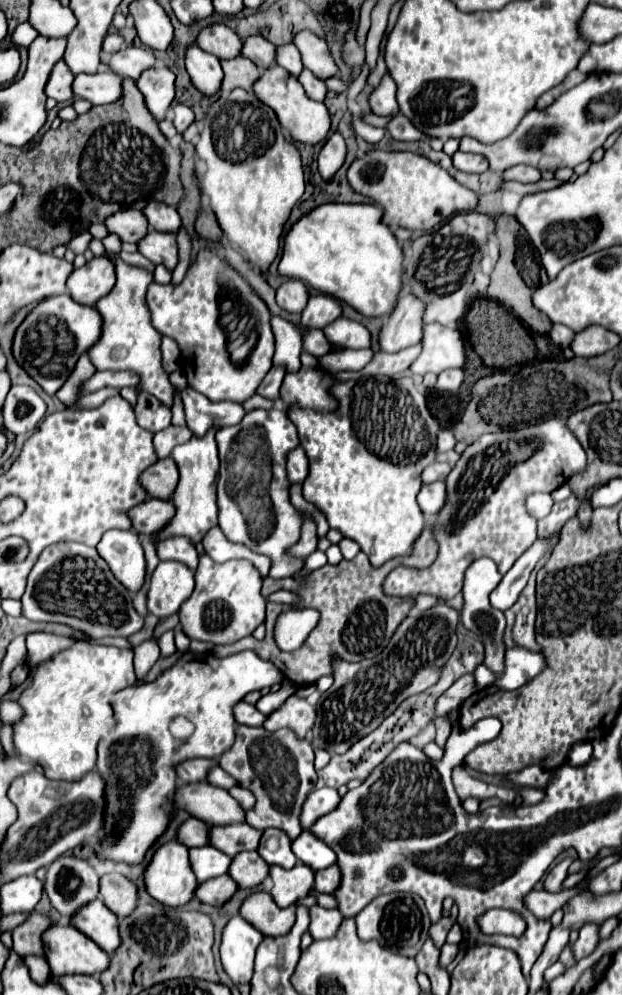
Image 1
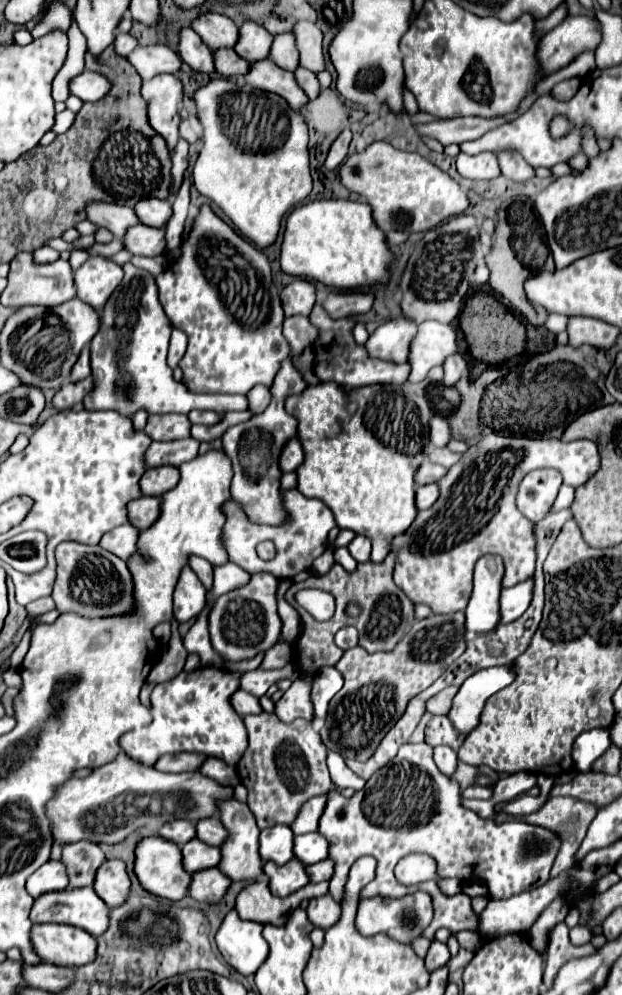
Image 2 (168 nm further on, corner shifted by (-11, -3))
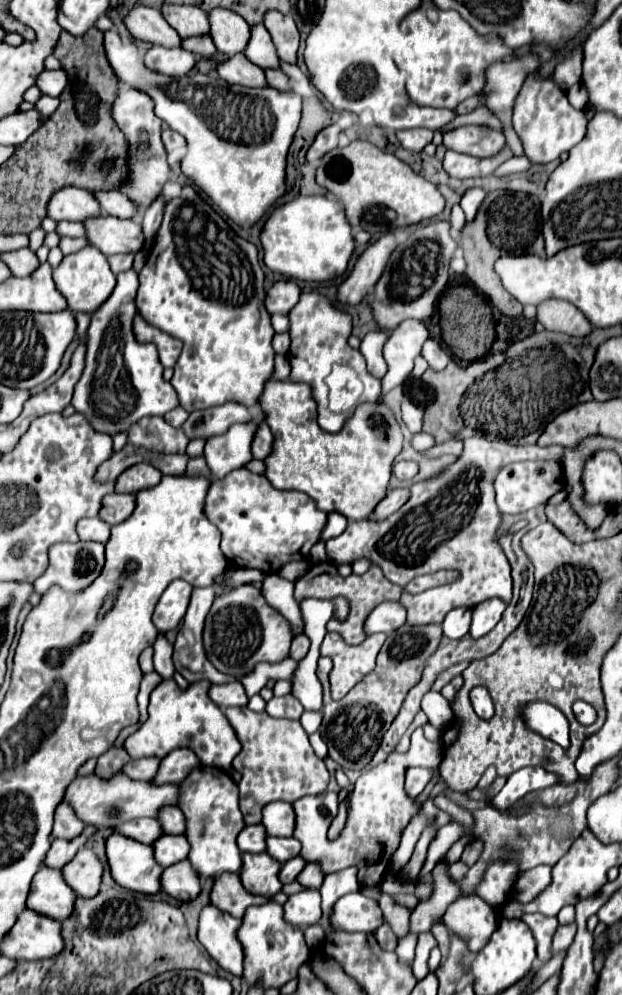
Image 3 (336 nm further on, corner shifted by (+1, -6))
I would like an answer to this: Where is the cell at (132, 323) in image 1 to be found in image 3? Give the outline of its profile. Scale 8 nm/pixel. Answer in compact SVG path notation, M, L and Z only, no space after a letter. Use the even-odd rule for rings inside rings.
M134 270L120 272L114 292L110 298L92 314L92 322L88 328L88 340L86 340L86 366L82 372L82 378L78 380L74 388L72 406L76 412L86 414L94 430L104 434L118 434L128 430L134 422L138 422L144 416L164 416L166 412L174 410L178 406L178 396L172 388L172 384L166 384L162 378L162 364L158 360L158 350L150 342L138 342L134 336L134 316L138 314L134 298L138 290L138 274Z

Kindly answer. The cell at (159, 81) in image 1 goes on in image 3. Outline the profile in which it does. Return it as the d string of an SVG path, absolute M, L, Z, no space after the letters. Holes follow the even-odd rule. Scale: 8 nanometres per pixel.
M128 84L120 86L118 102L114 102L112 114L114 114L114 120L118 122L120 130L130 140L130 166L134 164L134 186L130 186L130 190L124 190L124 192L130 198L134 198L134 202L138 202L142 206L142 210L146 210L146 206L150 206L150 202L162 192L162 186L168 182L170 168L166 162L164 144L160 140L162 120L158 120L158 116L154 114L152 98L146 92L132 88Z

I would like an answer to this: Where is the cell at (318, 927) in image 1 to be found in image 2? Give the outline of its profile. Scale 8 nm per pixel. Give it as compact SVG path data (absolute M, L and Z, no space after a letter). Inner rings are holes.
M326 893L322 897L310 899L310 903L306 907L306 913L308 913L308 919L316 927L328 929L340 917L340 903L334 903L334 899L330 899L330 893Z

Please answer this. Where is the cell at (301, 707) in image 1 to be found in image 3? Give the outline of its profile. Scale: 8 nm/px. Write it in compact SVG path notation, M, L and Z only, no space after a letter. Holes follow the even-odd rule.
M282 696L282 698L272 698L268 704L266 704L266 712L272 716L272 718L288 718L288 720L298 720L304 712L302 704L292 696Z

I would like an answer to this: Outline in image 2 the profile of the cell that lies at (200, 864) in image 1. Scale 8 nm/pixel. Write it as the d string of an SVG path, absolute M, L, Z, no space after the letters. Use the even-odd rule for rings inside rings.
M192 839L182 847L182 865L188 873L196 873L200 869L216 867L220 863L220 849L202 843L200 839Z

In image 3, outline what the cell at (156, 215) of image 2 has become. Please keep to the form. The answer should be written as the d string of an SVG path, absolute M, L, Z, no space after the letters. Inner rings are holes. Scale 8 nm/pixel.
M106 192L106 194L94 194L96 200L102 206L102 212L116 216L116 218L136 218L138 206L124 194L124 192Z

